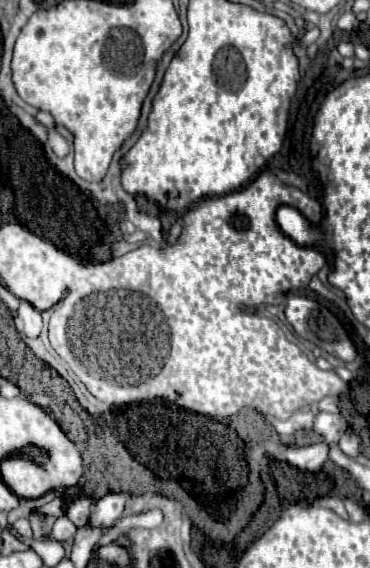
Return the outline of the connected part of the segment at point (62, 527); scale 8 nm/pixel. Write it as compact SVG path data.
M66 514L57 518L53 524L50 538L57 541L64 541L75 536L77 527L67 518Z

